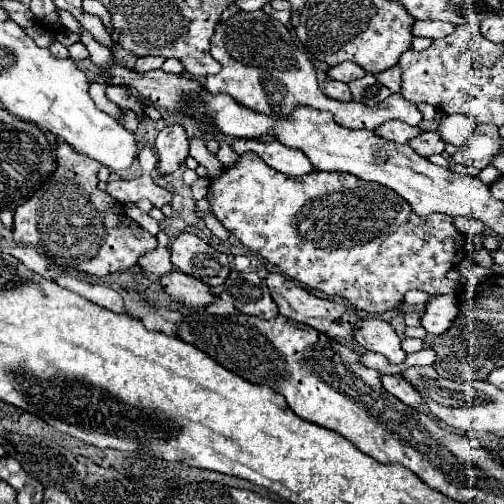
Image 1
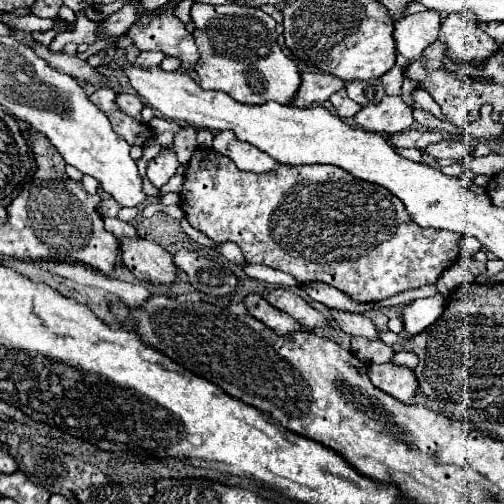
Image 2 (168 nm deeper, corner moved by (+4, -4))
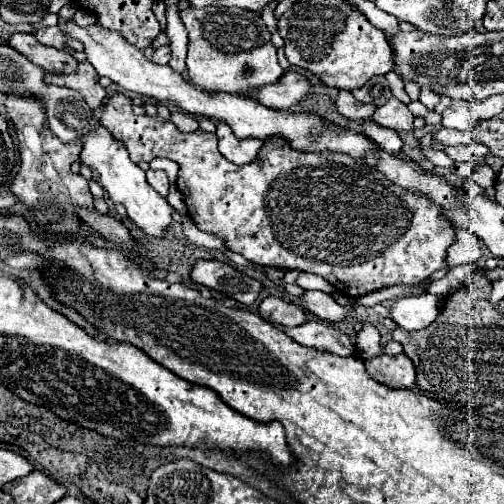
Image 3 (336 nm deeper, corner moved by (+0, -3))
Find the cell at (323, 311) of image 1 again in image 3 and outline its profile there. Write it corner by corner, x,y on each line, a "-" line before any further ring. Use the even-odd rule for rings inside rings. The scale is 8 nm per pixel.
265,298
261,304
259,304
259,316
271,324
277,324
277,326
299,326
303,324
307,318
305,318
305,312
301,310
301,306
297,304
289,304
281,298

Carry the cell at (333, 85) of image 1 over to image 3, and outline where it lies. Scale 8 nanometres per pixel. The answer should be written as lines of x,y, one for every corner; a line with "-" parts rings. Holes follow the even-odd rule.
339,90
339,96
337,96
337,110
339,114
347,116
347,118
353,118
353,120
367,120
373,116
375,112
375,106
371,104
361,104
353,98
351,92
345,92
345,90

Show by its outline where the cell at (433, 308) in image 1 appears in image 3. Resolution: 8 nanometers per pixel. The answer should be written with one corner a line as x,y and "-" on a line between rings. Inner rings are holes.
427,292
419,296
405,296
391,306
389,318
403,330
423,330
437,318
439,304
441,298

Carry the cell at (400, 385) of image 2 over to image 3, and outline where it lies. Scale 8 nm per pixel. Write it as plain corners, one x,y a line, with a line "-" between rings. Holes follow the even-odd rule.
379,354
375,358
363,360
371,378
391,388
411,388
415,386
415,368
405,354
387,356

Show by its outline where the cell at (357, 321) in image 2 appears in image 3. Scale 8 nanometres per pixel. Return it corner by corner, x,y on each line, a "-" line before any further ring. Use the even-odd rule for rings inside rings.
305,290
303,296
299,296
299,304
303,310
315,314
319,320
327,322
341,322
347,316
351,316
353,308
339,306
331,294
319,292
319,290

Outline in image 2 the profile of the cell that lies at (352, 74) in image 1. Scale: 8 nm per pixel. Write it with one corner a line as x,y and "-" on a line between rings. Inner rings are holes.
303,73
303,83
299,87
299,97
295,95
295,103
297,107
305,107
309,103
323,103
327,101
333,93
337,93
339,89
345,89
345,81
329,75
329,73

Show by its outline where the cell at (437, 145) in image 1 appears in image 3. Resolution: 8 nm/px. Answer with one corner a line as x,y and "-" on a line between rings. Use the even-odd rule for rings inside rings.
463,144
463,146
445,146
443,148
445,154
451,160
461,160
461,162
469,162
469,164
481,164
489,150
483,144

